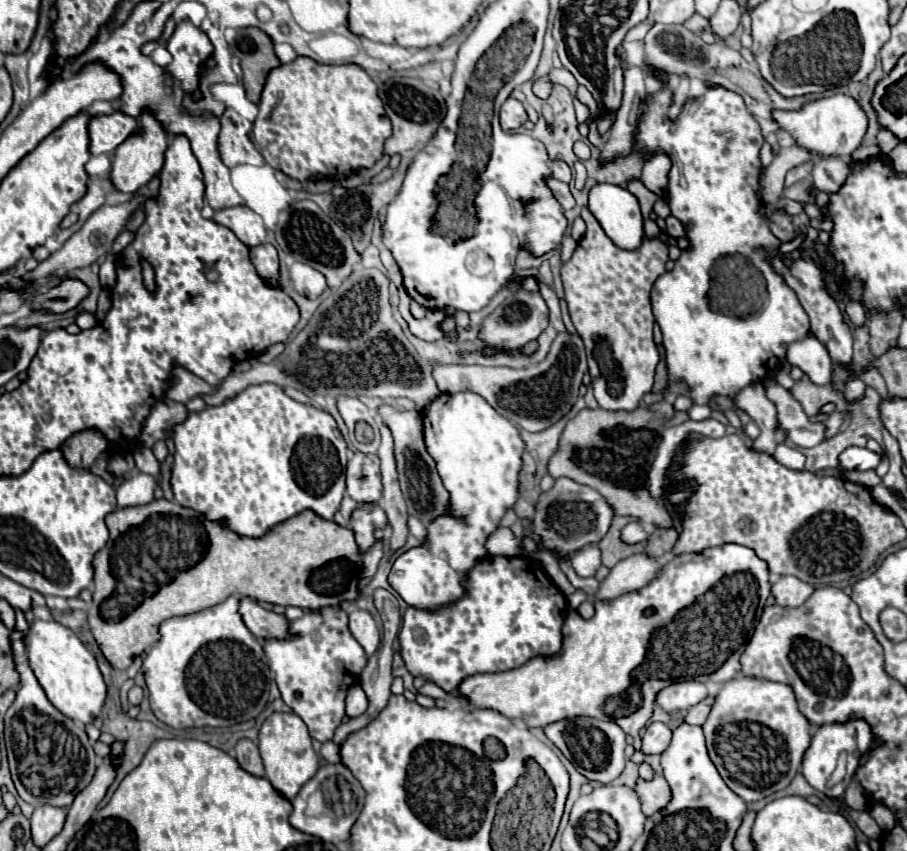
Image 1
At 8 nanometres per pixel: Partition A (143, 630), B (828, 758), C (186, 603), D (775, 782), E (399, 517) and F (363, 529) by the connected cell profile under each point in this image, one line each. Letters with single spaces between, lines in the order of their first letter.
A C
B
D
E
F

